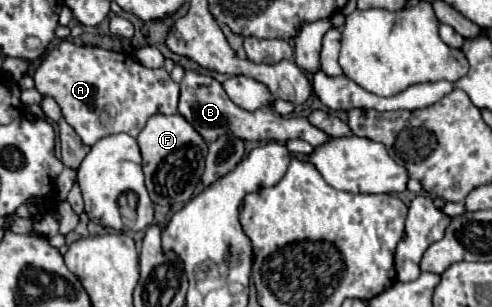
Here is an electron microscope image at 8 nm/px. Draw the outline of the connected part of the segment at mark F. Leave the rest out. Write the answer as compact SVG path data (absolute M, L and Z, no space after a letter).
M154 115L148 119L146 127L136 137L140 155L142 155L142 171L146 177L146 189L150 193L152 203L156 205L178 205L188 203L194 197L194 189L200 183L202 171L204 171L204 157L208 151L208 143L194 131L194 127L182 117L182 115Z

